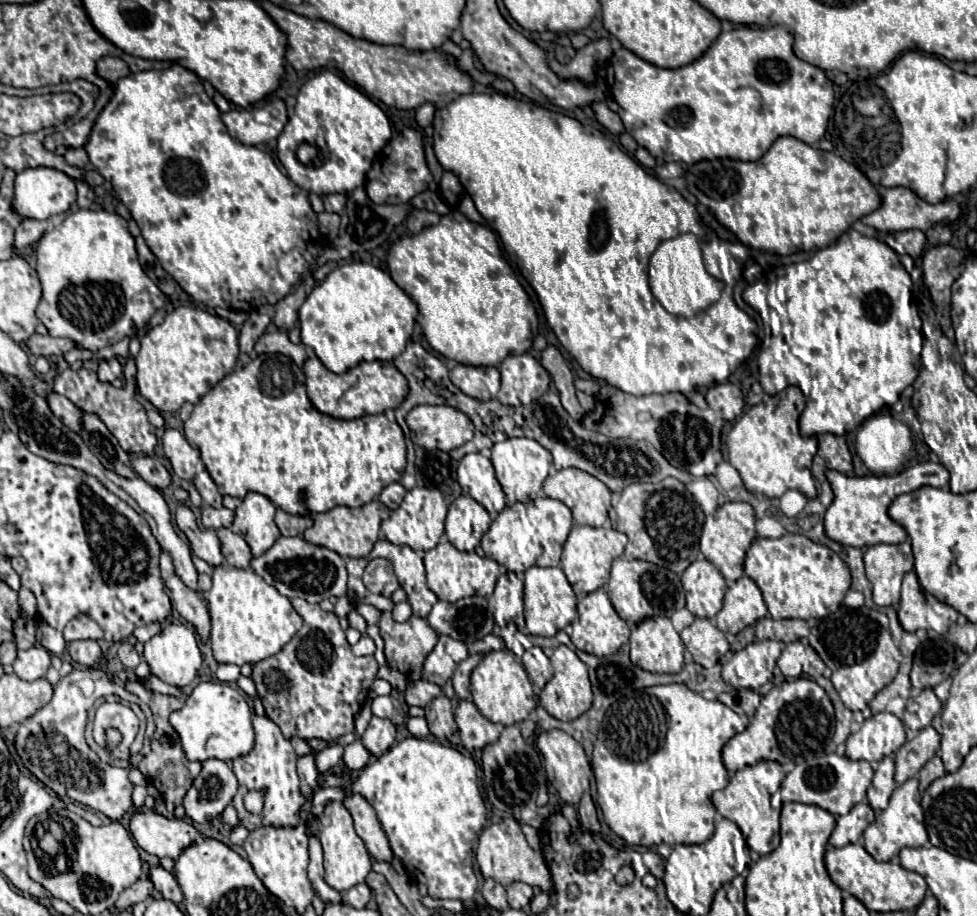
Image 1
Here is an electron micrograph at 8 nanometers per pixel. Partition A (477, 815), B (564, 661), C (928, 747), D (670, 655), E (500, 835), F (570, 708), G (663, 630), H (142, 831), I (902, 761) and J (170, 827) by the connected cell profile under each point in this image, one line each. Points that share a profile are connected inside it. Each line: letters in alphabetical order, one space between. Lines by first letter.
A
B F
C I
D G
E
H J

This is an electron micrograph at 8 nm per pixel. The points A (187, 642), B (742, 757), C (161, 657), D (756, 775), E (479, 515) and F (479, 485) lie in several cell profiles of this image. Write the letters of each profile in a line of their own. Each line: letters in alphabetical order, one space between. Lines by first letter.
A C
B
D
E
F

